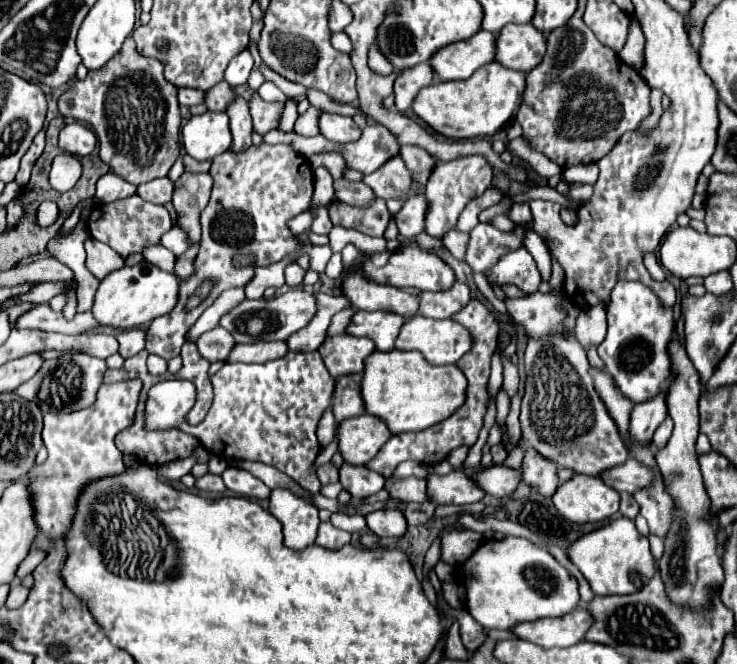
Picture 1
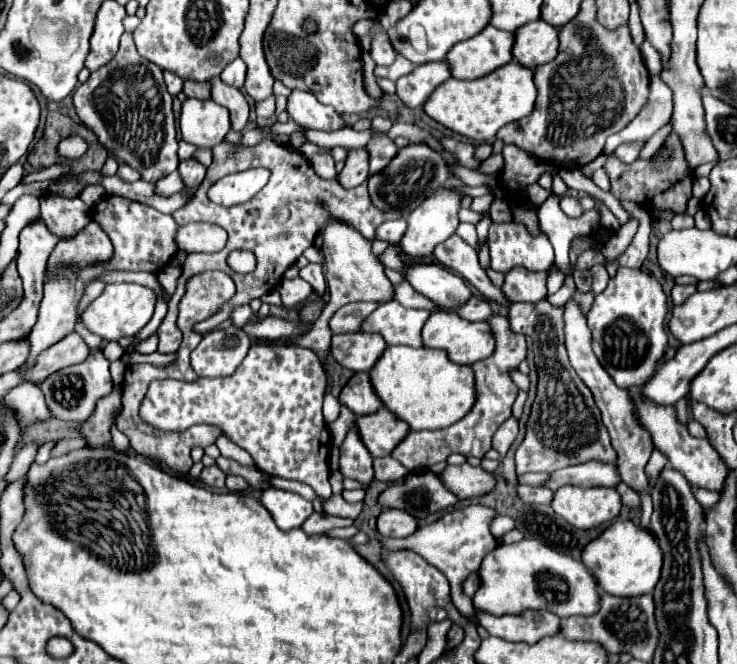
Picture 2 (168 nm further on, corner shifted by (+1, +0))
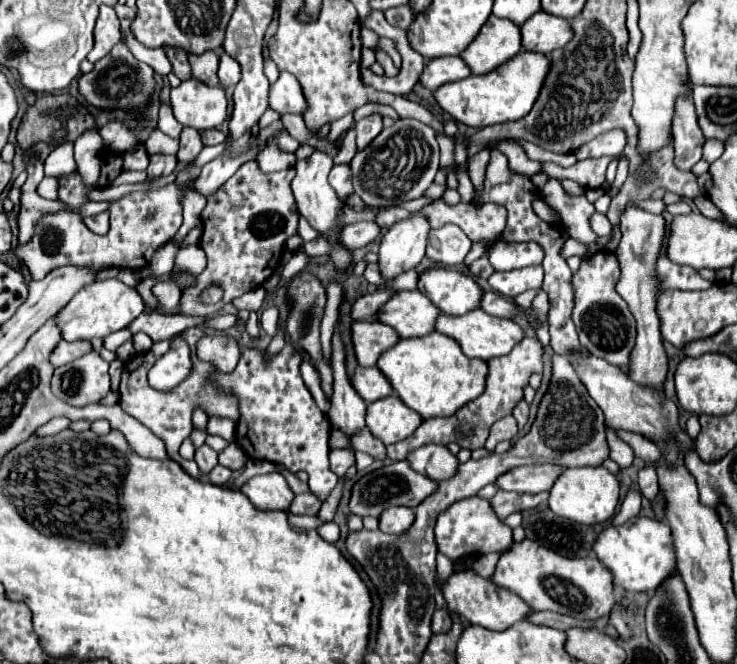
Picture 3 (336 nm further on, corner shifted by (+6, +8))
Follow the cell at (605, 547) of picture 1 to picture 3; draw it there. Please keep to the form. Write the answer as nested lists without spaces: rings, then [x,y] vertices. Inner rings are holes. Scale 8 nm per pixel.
[[[635,516],[623,526],[609,526],[603,530],[593,546],[597,558],[611,570],[615,588],[621,592],[651,592],[657,590],[677,570],[675,546],[671,528],[663,522]]]

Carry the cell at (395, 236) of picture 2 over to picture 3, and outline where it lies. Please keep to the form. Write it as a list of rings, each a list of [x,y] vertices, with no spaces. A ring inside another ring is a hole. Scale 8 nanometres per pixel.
[[[357,222],[351,226],[345,226],[339,232],[339,244],[347,250],[357,250],[367,246],[375,236],[379,234],[379,226],[375,222]]]

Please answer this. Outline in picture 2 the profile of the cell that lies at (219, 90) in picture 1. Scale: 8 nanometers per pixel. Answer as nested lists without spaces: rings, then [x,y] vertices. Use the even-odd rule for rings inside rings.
[[[184,82],[184,94],[196,100],[210,100],[210,82]]]

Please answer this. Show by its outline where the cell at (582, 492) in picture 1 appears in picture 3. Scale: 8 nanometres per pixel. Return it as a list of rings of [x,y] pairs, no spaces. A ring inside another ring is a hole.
[[[585,466],[585,468],[567,468],[555,480],[549,494],[549,508],[571,522],[579,524],[603,524],[607,522],[617,508],[619,502],[619,482],[617,478],[603,466]]]

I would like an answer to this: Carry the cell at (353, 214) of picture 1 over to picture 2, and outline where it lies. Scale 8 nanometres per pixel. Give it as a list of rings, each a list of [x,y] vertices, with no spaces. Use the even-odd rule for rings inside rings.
[[[266,140],[256,144],[256,146],[240,146],[240,144],[232,144],[232,142],[222,142],[220,146],[216,146],[212,150],[212,154],[214,154],[212,164],[208,166],[206,178],[200,184],[198,192],[194,194],[194,198],[186,206],[176,210],[172,214],[172,218],[176,220],[176,224],[188,224],[188,222],[218,224],[228,232],[228,242],[220,252],[188,254],[186,256],[186,260],[182,264],[182,276],[178,278],[176,292],[168,300],[168,314],[158,328],[158,340],[160,340],[158,352],[162,352],[162,354],[176,352],[180,348],[182,334],[176,328],[176,316],[178,316],[178,302],[184,294],[184,284],[190,276],[206,272],[206,270],[222,270],[222,272],[228,270],[226,274],[230,274],[234,284],[236,284],[236,294],[224,306],[220,306],[220,310],[214,316],[210,316],[210,318],[206,318],[194,326],[196,332],[206,334],[206,332],[218,328],[222,322],[226,322],[230,318],[230,312],[234,306],[248,304],[252,298],[260,298],[262,294],[266,294],[274,286],[278,286],[284,272],[304,254],[306,248],[310,248],[314,244],[318,230],[322,226],[326,226],[328,222],[348,222],[350,226],[356,226],[356,230],[372,242],[376,238],[376,228],[380,226],[380,222],[388,220],[388,212],[384,212],[372,204],[366,182],[356,186],[356,188],[350,188],[350,190],[342,188],[338,182],[324,182],[322,178],[316,176],[310,162],[292,146],[278,144],[278,142],[266,142]],[[252,166],[270,168],[272,174],[270,174],[268,184],[250,202],[224,208],[224,206],[208,200],[206,192],[220,176],[226,176],[232,172],[242,172],[242,170],[252,168]],[[244,248],[256,252],[256,260],[258,260],[256,272],[250,272],[246,276],[236,274],[226,264],[226,256],[232,250],[244,250]]]

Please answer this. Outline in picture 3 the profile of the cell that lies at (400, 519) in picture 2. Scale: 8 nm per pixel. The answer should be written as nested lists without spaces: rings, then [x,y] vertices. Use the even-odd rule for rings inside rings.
[[[387,508],[379,518],[379,530],[387,534],[403,534],[413,520],[415,516],[411,508]]]

